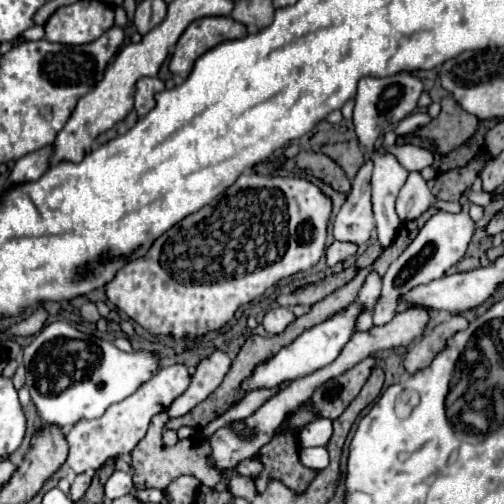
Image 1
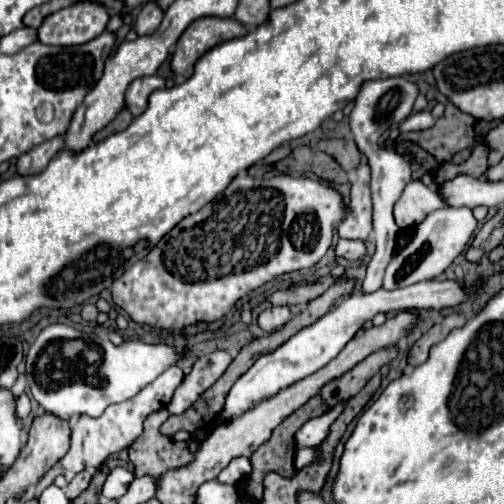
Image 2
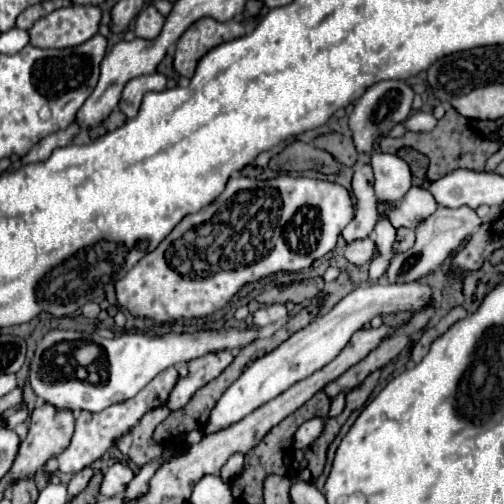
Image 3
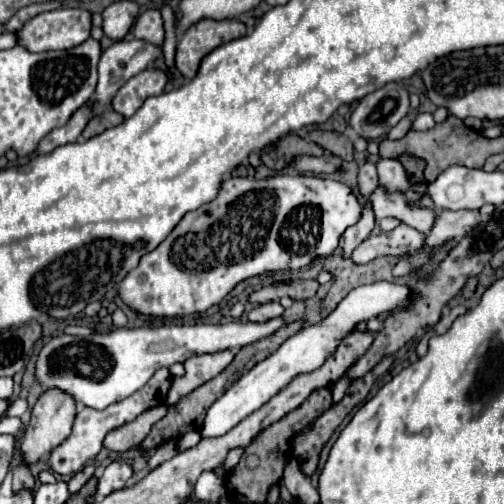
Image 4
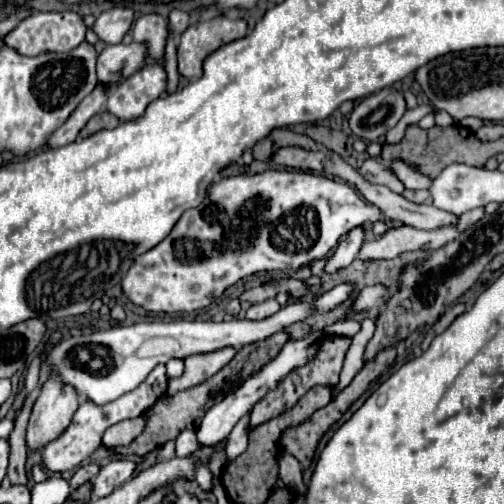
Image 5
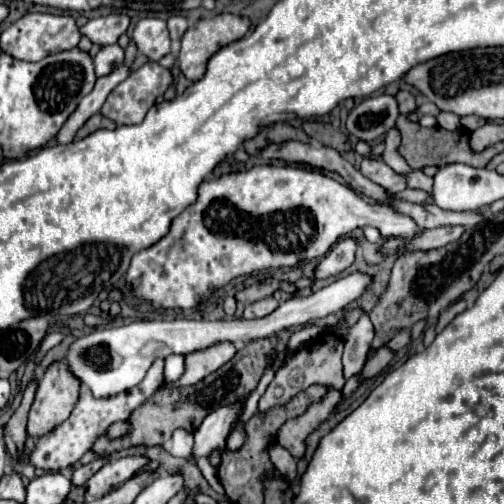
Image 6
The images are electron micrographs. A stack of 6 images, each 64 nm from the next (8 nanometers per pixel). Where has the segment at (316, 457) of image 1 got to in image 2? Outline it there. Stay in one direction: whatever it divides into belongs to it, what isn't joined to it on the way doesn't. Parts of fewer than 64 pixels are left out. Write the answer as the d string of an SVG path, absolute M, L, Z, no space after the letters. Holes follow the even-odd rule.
M302 448L302 450L296 450L294 466L300 470L300 468L312 464L312 456L318 456L318 450L316 450L316 448Z

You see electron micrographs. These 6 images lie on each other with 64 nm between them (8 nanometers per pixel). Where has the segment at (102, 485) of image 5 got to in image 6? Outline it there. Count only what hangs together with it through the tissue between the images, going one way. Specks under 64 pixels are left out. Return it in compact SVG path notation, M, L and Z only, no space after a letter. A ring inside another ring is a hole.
M124 456L124 458L112 460L112 462L104 464L86 482L86 494L92 498L100 498L100 496L108 494L112 488L130 480L138 470L142 470L148 464L150 464L150 460L146 456Z

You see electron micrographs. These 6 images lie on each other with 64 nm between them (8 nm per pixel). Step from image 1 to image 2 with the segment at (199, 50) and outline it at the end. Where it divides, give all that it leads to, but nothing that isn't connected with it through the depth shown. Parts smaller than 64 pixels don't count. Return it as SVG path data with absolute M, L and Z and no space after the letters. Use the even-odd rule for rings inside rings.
M198 18L194 20L184 34L180 36L174 56L172 56L172 70L190 78L194 72L196 60L226 40L244 36L246 28L234 18Z

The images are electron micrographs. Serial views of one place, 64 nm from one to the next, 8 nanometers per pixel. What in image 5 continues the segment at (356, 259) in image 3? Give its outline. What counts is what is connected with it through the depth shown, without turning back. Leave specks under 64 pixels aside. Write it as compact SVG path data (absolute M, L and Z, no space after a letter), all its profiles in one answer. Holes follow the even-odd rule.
M402 226L388 230L378 240L366 242L358 254L360 260L372 258L396 258L408 250L438 250L458 236L456 226L444 226L438 230L418 230L412 226Z

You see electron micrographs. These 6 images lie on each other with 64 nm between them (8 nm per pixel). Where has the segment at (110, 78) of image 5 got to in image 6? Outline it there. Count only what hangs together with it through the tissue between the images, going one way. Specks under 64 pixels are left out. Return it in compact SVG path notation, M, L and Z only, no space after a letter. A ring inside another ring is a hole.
M110 44L110 46L102 46L100 52L94 56L94 68L96 68L96 76L106 76L116 64L120 64L124 56L124 50L118 44Z

